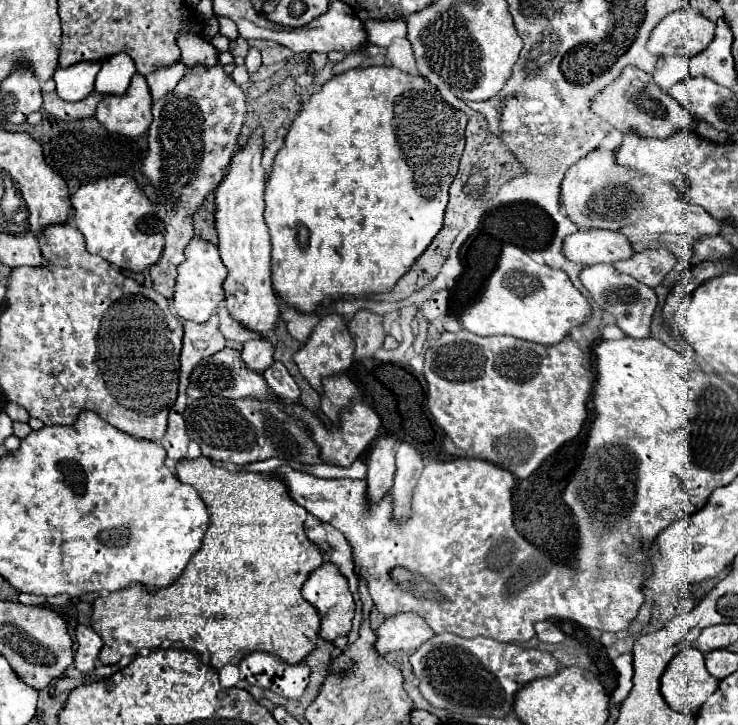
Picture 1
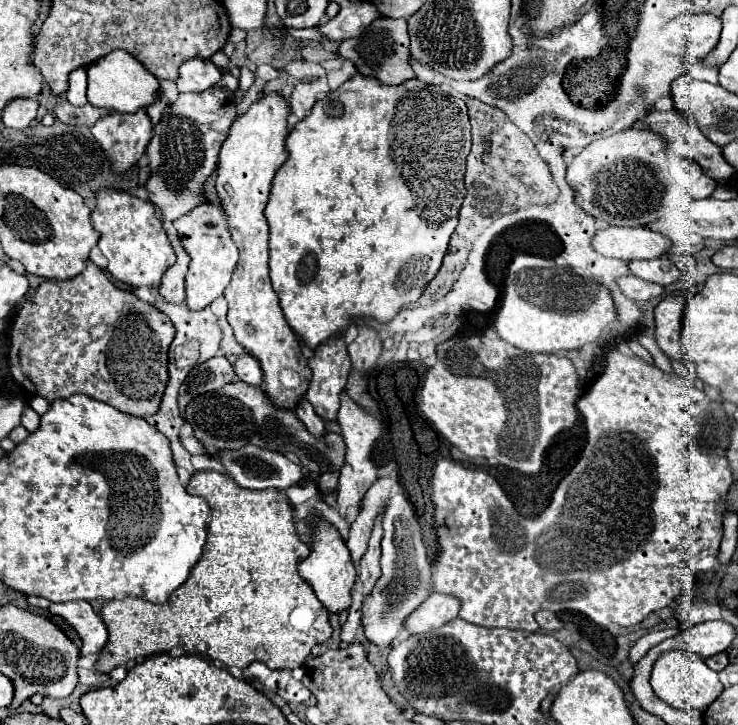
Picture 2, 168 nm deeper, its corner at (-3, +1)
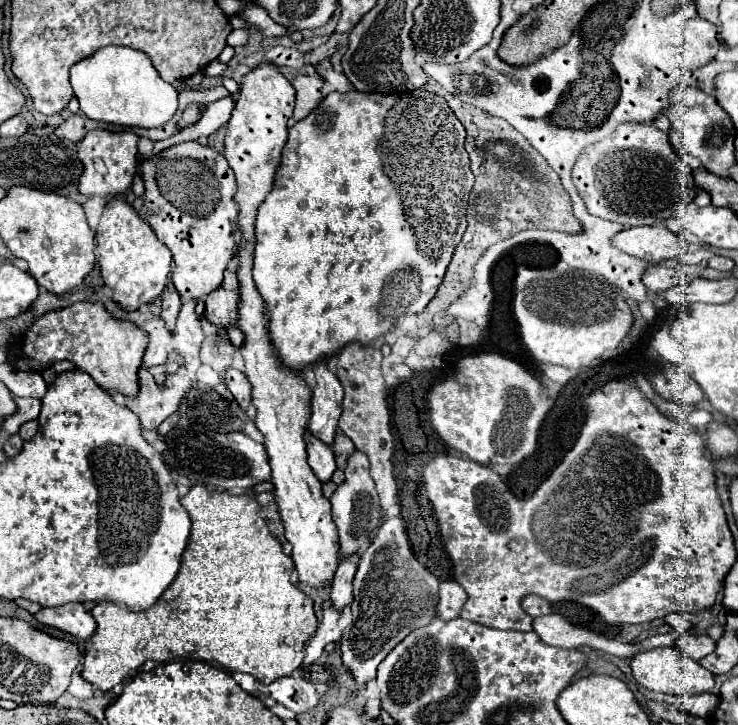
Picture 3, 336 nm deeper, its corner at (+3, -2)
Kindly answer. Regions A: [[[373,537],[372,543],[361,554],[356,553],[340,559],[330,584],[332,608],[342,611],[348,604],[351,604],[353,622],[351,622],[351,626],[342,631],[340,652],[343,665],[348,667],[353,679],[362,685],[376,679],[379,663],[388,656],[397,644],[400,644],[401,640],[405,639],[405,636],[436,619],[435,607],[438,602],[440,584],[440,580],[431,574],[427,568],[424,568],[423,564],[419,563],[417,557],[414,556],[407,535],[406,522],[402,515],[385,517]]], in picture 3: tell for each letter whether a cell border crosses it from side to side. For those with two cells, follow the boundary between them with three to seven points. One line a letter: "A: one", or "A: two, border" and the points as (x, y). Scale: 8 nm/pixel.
A: two, border (361, 554), (352, 580), (350, 603)

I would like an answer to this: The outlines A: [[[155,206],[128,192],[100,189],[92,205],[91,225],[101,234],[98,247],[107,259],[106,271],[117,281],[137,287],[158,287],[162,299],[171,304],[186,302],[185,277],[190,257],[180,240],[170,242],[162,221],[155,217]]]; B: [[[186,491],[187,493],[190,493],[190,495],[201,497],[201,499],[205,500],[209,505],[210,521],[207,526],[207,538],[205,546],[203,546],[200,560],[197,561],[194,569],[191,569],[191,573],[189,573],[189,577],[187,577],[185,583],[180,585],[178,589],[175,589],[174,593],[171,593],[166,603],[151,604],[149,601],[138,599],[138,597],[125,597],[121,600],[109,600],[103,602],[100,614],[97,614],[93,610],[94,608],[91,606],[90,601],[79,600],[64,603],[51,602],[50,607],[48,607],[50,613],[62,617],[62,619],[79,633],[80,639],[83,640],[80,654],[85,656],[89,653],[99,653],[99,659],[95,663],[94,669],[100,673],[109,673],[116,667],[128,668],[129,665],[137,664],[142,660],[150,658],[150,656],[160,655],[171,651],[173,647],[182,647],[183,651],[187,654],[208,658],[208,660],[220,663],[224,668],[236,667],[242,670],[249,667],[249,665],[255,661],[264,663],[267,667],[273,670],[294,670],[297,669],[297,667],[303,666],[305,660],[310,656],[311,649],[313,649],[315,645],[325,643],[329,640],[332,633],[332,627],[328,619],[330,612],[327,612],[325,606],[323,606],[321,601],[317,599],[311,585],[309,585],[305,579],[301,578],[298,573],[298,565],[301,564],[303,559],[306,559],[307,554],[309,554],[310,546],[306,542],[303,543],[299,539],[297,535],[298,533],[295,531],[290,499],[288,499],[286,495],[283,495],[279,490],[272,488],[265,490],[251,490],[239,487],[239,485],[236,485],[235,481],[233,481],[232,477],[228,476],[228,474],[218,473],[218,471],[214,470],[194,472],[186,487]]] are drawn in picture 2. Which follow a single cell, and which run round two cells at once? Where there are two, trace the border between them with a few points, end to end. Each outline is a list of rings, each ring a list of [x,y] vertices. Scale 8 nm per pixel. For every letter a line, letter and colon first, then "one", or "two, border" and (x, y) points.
A: two, border (172, 242), (175, 262), (162, 275), (158, 286)
B: two, border (100, 614), (107, 629), (107, 637), (99, 653)

